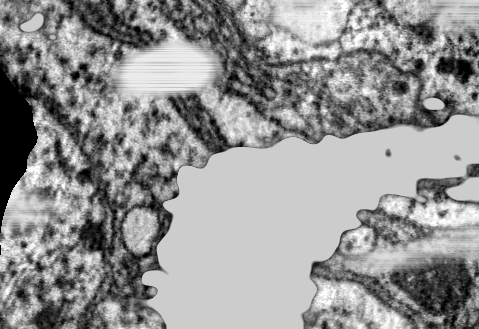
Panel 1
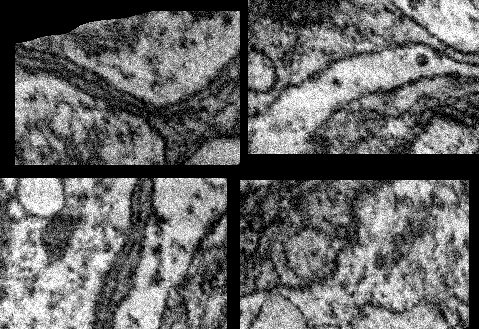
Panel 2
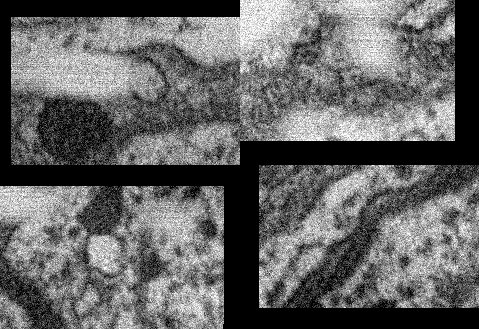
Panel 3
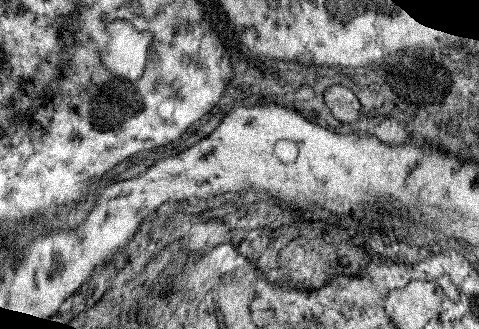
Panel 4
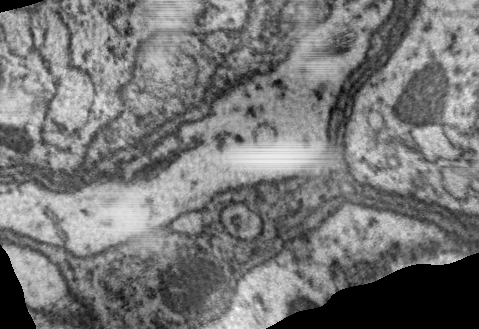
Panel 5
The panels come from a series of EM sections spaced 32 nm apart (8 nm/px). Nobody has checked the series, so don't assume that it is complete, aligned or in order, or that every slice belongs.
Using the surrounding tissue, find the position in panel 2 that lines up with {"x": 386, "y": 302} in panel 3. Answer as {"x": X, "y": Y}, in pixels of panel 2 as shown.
{"x": 56, "y": 262}

